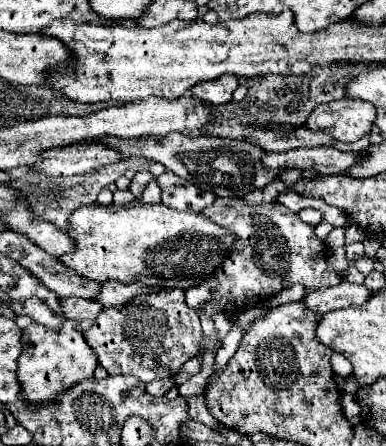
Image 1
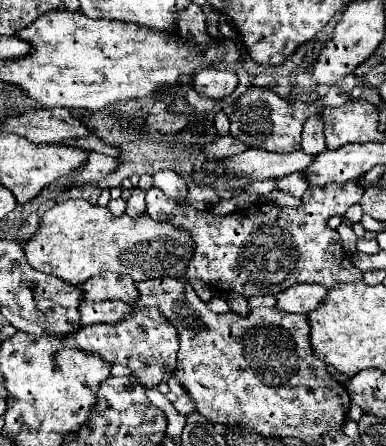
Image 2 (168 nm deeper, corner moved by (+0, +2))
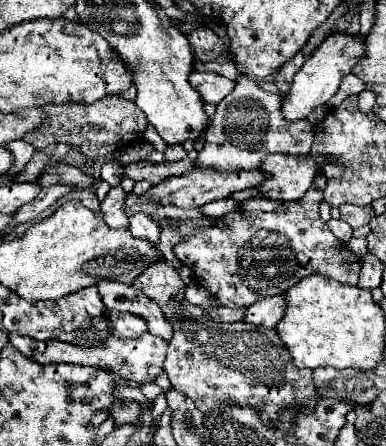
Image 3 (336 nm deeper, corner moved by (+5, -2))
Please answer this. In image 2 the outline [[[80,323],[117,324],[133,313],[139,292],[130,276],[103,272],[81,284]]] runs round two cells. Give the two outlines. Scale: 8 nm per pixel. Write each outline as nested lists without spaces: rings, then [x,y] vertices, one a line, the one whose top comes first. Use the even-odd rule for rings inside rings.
[[[103,272],[91,277],[81,284],[80,290],[83,291],[82,300],[120,300],[131,308],[136,307],[139,298],[134,280],[114,272]]]
[[[82,300],[79,308],[82,326],[93,324],[117,324],[124,316],[133,313],[131,306],[120,300]]]

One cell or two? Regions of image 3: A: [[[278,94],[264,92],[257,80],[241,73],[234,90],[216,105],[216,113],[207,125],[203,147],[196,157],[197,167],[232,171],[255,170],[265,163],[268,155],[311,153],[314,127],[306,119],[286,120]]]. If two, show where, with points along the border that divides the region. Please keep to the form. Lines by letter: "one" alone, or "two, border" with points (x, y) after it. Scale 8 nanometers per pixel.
A: one

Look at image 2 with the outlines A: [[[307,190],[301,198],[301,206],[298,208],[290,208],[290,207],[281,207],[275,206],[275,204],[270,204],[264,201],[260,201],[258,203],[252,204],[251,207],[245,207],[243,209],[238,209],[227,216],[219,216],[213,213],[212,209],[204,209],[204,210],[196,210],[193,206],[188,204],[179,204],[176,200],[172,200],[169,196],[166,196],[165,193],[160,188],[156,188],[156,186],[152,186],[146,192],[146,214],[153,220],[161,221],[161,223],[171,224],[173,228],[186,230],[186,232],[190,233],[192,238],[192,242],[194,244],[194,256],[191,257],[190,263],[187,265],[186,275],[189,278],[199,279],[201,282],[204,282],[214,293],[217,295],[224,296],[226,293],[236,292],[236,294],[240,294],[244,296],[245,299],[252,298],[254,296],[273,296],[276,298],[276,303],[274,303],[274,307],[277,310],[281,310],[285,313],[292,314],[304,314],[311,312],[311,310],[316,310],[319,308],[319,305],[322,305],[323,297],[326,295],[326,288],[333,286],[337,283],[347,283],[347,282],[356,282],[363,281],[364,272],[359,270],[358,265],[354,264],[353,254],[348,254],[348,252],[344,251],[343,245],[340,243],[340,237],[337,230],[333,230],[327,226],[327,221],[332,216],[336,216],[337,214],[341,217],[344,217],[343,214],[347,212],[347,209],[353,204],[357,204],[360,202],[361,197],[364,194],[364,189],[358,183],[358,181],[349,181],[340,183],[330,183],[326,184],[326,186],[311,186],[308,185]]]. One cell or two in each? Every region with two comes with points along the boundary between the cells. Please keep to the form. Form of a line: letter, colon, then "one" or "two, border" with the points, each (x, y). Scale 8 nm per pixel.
A: two, border (325, 289), (319, 283), (294, 283), (274, 297)

